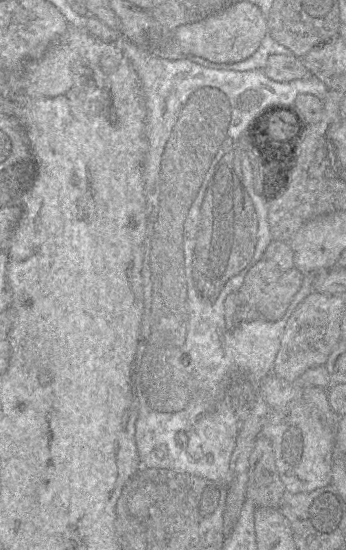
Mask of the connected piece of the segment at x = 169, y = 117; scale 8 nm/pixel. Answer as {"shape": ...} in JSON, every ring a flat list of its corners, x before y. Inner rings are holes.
{"shape":[[122,35,113,44,122,51,136,71,147,112,147,153,143,163,146,198,146,233,142,265,143,315,133,359,133,383,138,400,135,442,141,468,168,469,216,482,227,482,228,486,230,459,236,446,240,422,227,403,227,387,232,378,244,378,253,387,259,387,263,378,272,373,286,322,298,305,313,292,312,282,317,273,303,274,301,287,280,320,269,322,259,318,250,322,240,322,235,329,227,329,224,320,226,297,240,289,247,272,263,258,267,246,272,241,268,223,268,198,263,199,254,191,251,164,245,153,241,157,243,186,257,213,257,243,250,262,225,284,214,302,208,302,198,294,192,276,201,205,215,166,226,153,236,147,255,115,277,105,295,107,295,99,300,94,314,95,324,101,329,89,313,75,281,83,271,80,261,69,218,70,199,65,189,59,170,61,158,58],[188,428,194,428,192,440,189,442,186,441]]}

